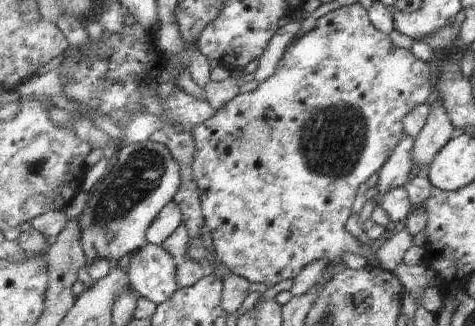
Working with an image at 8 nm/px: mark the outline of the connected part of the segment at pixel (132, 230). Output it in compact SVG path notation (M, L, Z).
M152 139L122 145L117 150L117 162L94 186L79 217L81 242L87 258L115 264L124 255L138 252L148 242L147 233L152 223L176 197L181 183L180 164L165 145Z

